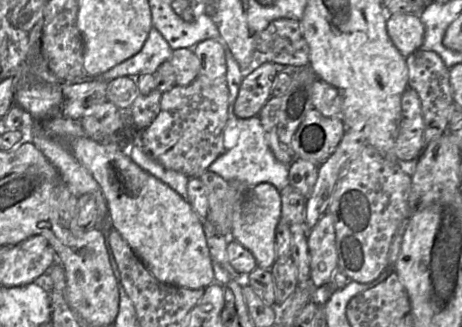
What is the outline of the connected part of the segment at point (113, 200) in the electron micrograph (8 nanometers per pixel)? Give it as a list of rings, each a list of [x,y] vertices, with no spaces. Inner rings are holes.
[[[87,137],[51,140],[68,149],[92,174],[106,199],[113,228],[158,281],[189,289],[205,289],[215,281],[202,220],[188,201],[135,164],[117,145],[103,145]]]

